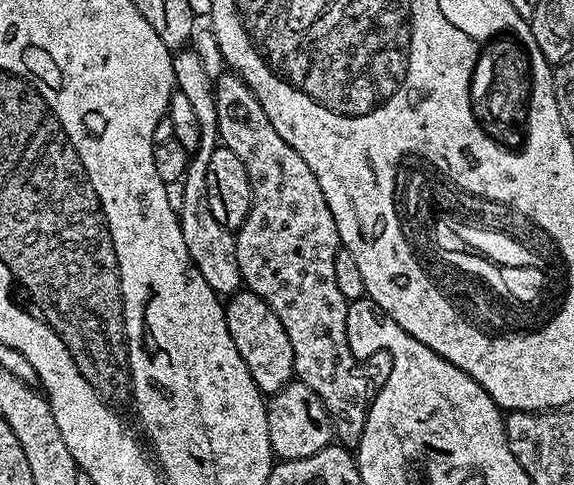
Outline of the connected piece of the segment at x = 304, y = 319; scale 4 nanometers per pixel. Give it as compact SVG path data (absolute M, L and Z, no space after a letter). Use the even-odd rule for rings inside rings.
M235 72L224 73L228 74L222 75L221 78L219 75L214 82L214 95L218 108L219 141L226 148L230 148L230 152L234 152L238 156L238 160L242 160L242 164L246 164L246 176L250 176L250 184L252 185L252 207L239 230L235 231L238 268L243 278L243 285L247 289L253 290L258 296L262 296L262 300L266 300L266 304L270 304L270 308L274 308L274 316L278 316L278 320L282 320L282 328L286 328L286 336L290 336L290 348L294 348L295 377L302 384L306 384L306 388L313 390L322 400L322 404L326 404L326 412L332 421L332 433L335 441L339 445L355 448L360 445L360 437L366 428L370 390L368 394L368 382L364 379L363 372L360 371L361 363L350 352L348 329L346 328L346 312L349 303L342 296L342 292L338 292L338 284L334 280L334 256L342 248L338 228L334 224L334 216L330 216L330 207L326 204L326 196L322 196L322 188L318 188L318 180L314 180L314 172L310 172L306 160L302 160L302 156L298 156L298 152L294 152L294 148L290 148L290 144L286 144L286 140L282 140L282 136L278 136L274 124L270 124L270 116L266 116L266 112L262 112L262 104L258 104L252 89L242 81L239 74Z

